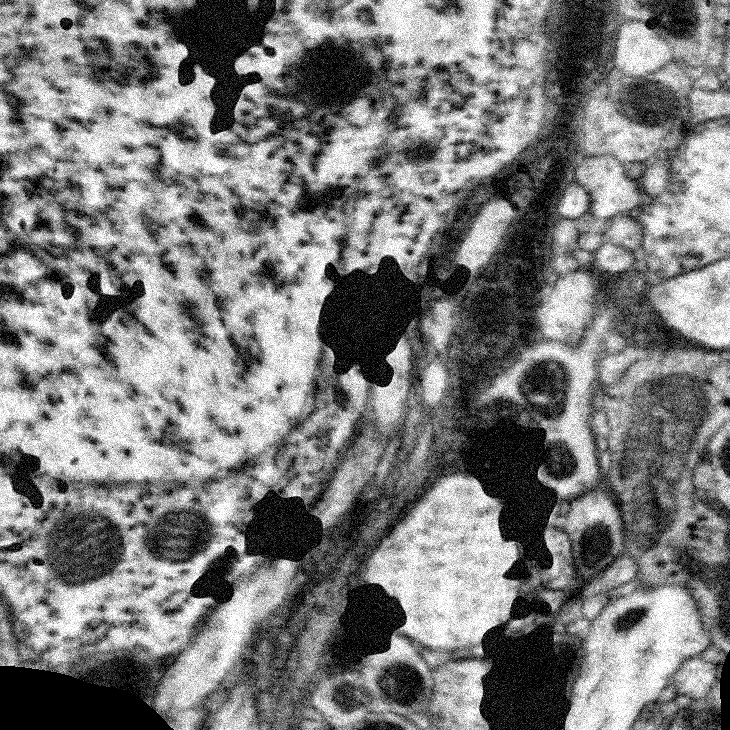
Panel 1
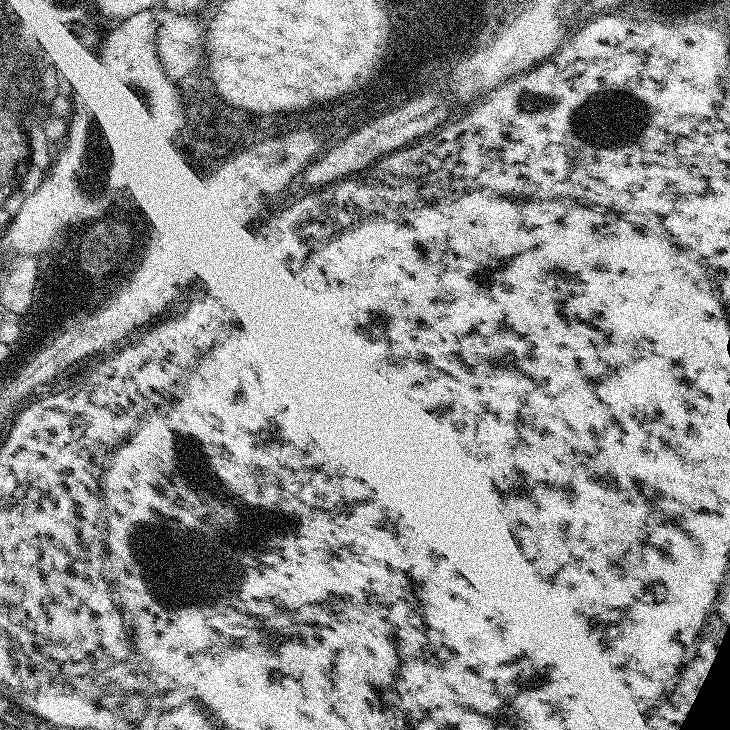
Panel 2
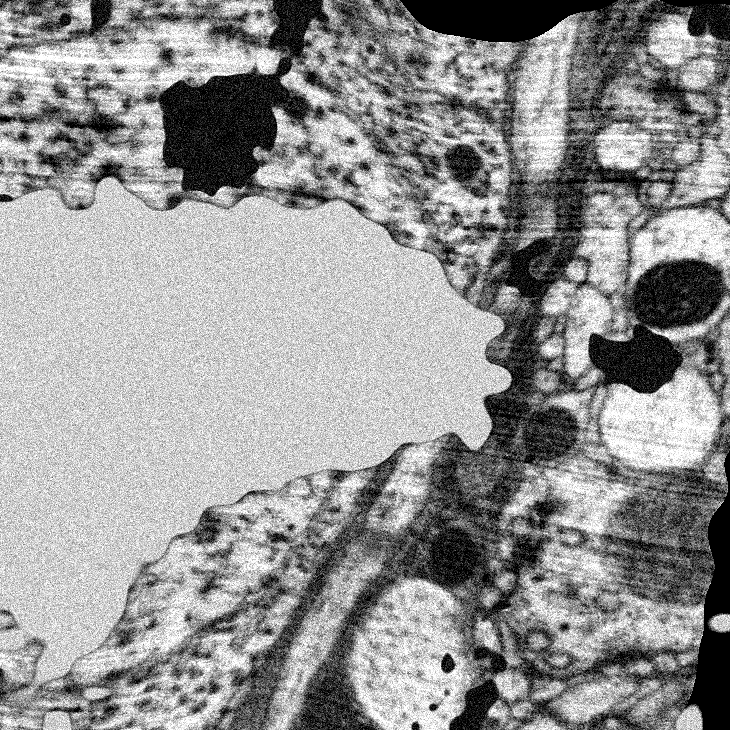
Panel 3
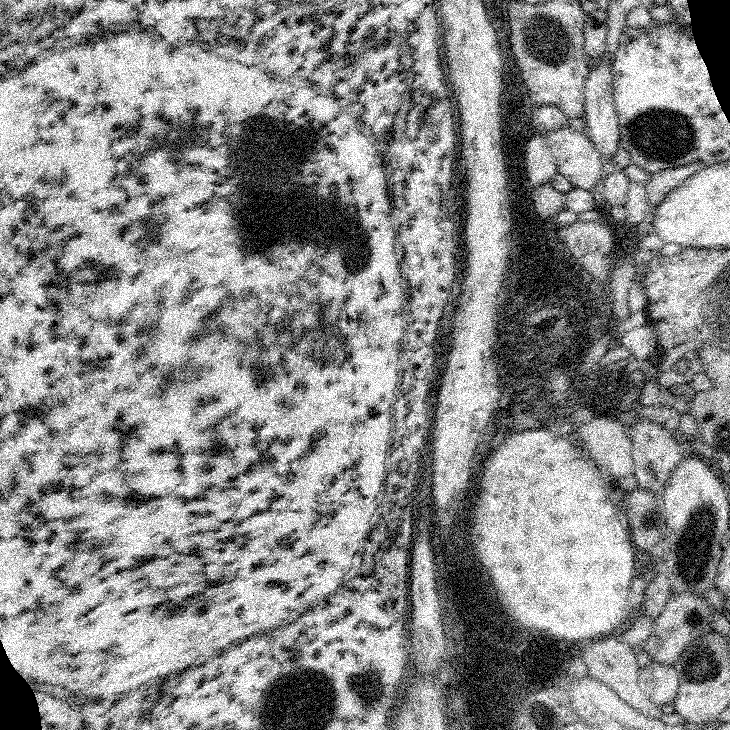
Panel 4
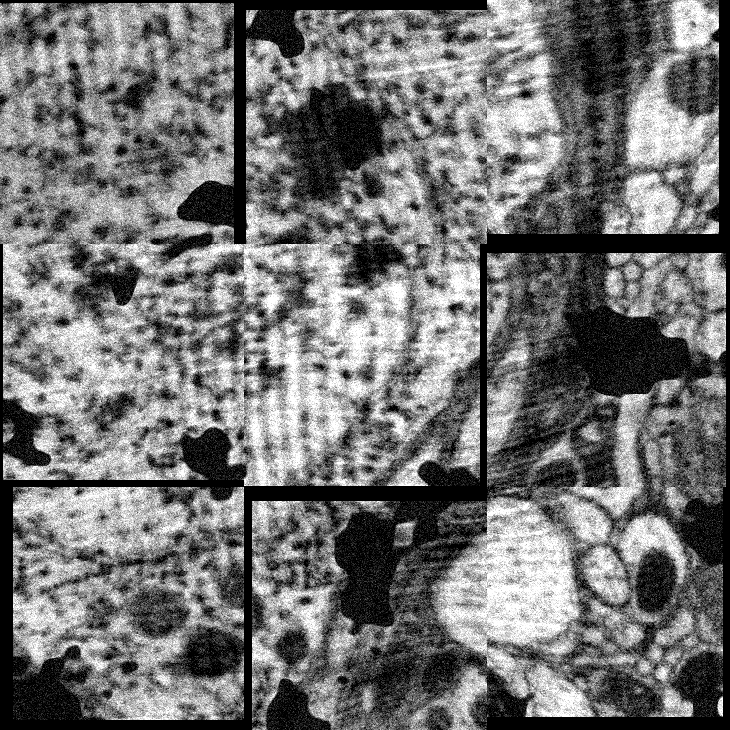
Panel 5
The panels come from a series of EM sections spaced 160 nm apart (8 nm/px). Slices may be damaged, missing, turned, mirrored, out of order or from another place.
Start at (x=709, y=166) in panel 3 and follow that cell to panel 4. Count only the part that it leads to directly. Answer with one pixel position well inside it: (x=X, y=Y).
(x=601, y=118)

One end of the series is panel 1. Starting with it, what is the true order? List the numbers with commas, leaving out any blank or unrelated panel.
1, 5, 2, 4, 3

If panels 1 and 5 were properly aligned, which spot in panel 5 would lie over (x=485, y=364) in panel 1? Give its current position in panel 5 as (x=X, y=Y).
(x=549, y=419)

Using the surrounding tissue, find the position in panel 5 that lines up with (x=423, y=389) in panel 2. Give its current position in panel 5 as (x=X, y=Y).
(x=216, y=332)

